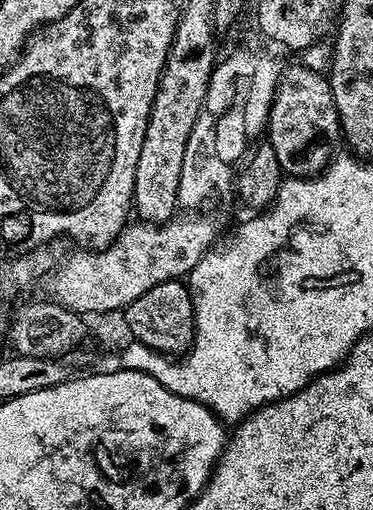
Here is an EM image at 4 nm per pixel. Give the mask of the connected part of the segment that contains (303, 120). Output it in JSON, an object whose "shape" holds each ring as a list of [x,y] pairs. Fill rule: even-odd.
{"shape":[[[300,64],[293,68],[285,67],[270,106],[266,129],[266,143],[274,150],[281,173],[292,178],[320,175],[330,163],[331,148],[341,140],[340,115],[329,77],[312,68],[303,68]]]}

